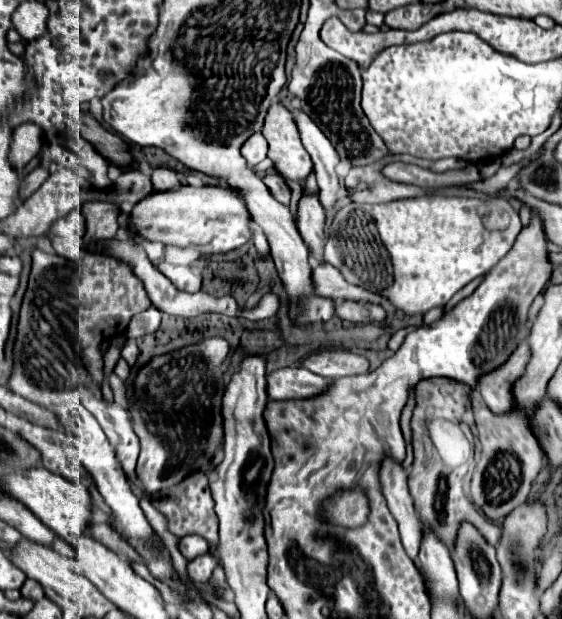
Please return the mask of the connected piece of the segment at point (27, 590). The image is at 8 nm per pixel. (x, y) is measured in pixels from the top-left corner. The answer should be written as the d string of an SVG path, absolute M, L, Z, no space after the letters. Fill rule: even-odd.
M30 578L24 582L24 586L20 588L20 592L22 592L22 596L24 596L24 598L28 598L28 600L32 600L32 602L38 602L38 600L44 596L42 586L40 586L38 582L30 580Z

